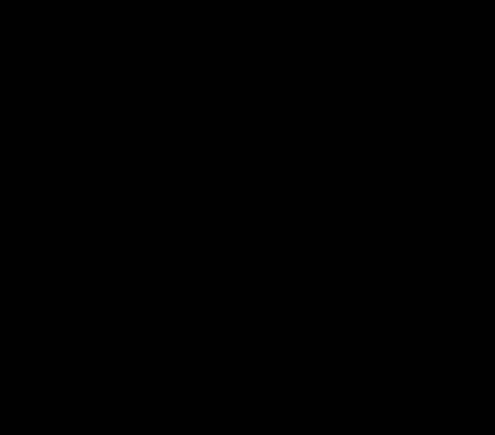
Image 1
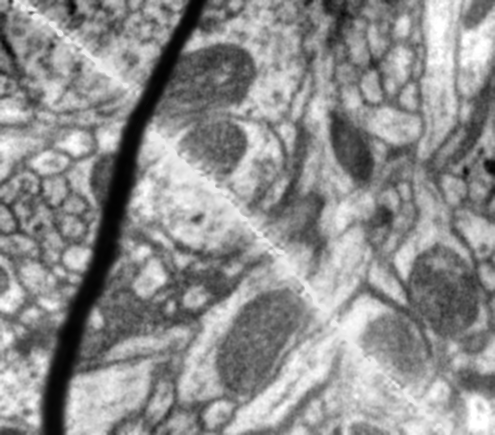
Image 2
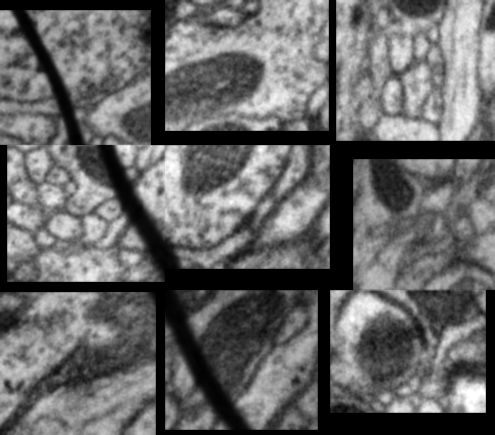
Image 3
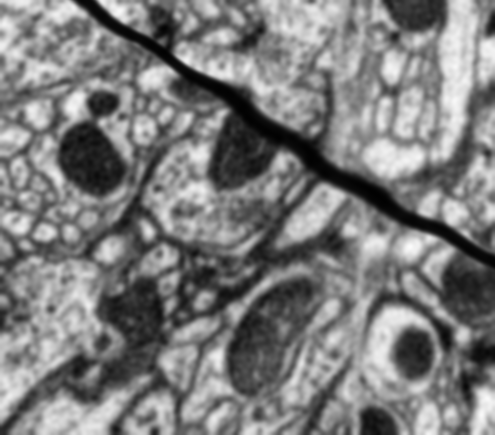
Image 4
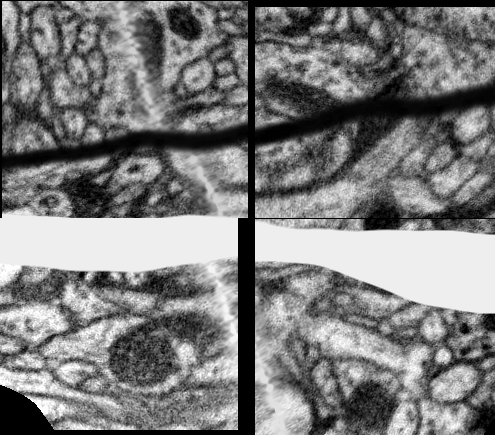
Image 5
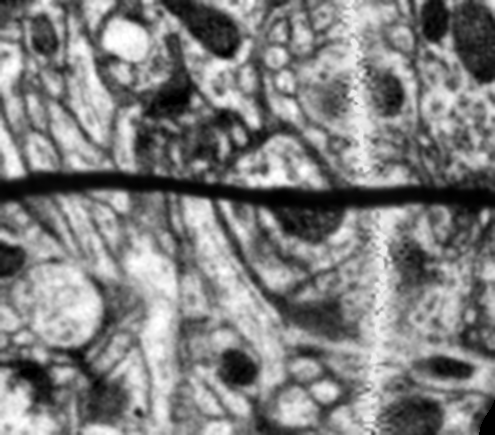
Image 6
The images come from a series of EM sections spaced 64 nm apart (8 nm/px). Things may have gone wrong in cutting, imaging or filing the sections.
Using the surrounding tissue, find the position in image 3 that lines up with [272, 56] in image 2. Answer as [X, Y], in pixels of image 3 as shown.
[291, 59]

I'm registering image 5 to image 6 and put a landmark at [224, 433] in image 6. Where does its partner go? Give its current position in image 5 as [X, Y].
[436, 317]

